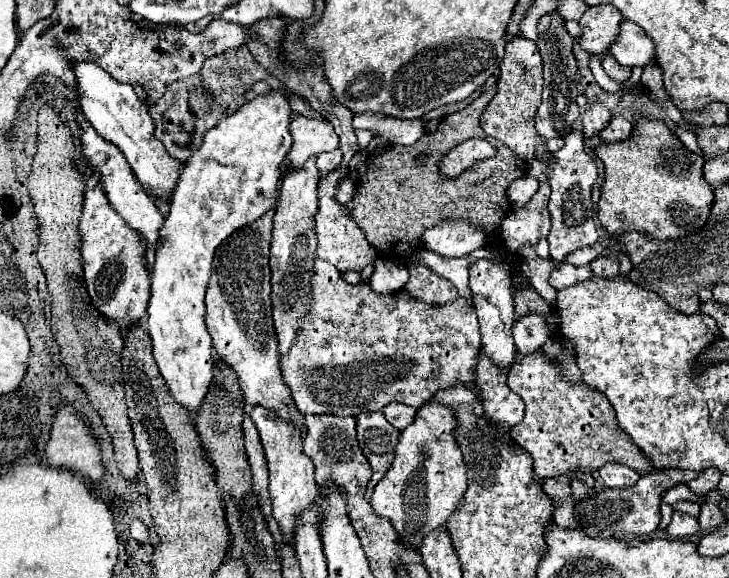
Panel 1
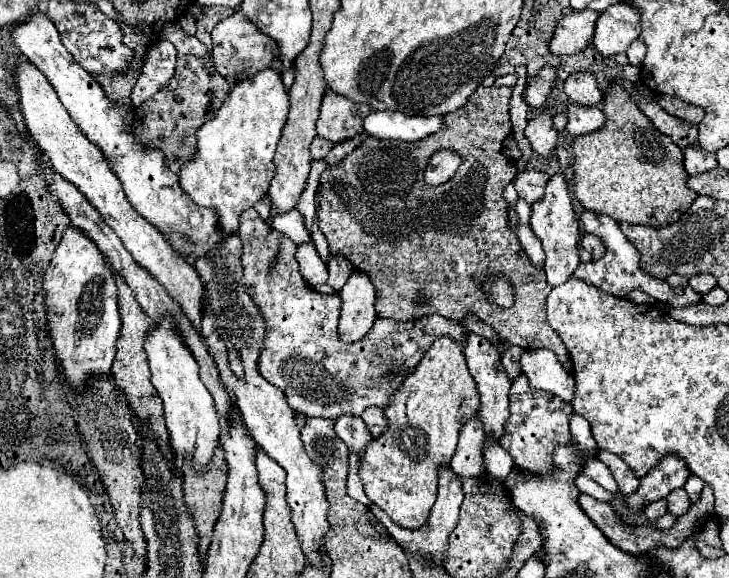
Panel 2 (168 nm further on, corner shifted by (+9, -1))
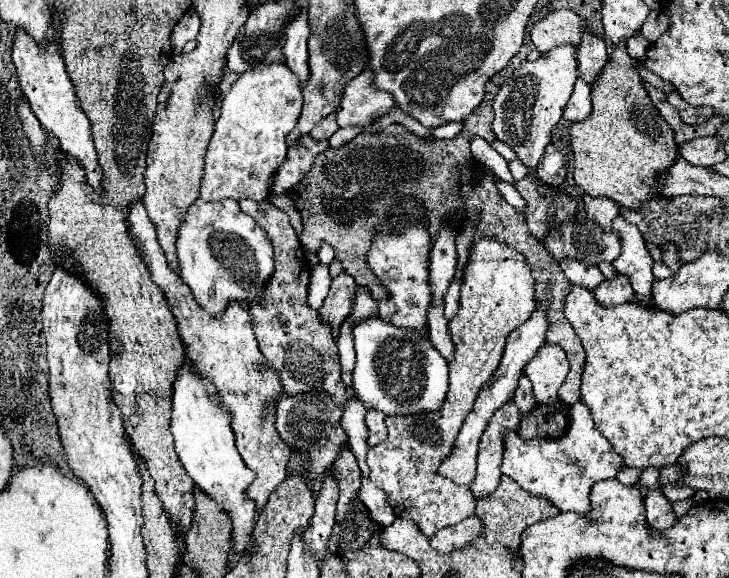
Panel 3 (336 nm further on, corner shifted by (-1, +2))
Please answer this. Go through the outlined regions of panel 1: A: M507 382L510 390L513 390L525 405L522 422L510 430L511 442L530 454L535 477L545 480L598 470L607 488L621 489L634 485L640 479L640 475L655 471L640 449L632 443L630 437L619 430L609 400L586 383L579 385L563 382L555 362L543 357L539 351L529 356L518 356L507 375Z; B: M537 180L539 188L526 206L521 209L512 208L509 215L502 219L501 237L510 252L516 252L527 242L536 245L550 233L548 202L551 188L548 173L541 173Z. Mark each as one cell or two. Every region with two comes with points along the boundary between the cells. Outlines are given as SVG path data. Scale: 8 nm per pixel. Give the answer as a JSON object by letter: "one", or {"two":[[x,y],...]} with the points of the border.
{"A":{"two":[[597,469],[604,463],[616,462],[631,467],[639,475]]},"B":"one"}

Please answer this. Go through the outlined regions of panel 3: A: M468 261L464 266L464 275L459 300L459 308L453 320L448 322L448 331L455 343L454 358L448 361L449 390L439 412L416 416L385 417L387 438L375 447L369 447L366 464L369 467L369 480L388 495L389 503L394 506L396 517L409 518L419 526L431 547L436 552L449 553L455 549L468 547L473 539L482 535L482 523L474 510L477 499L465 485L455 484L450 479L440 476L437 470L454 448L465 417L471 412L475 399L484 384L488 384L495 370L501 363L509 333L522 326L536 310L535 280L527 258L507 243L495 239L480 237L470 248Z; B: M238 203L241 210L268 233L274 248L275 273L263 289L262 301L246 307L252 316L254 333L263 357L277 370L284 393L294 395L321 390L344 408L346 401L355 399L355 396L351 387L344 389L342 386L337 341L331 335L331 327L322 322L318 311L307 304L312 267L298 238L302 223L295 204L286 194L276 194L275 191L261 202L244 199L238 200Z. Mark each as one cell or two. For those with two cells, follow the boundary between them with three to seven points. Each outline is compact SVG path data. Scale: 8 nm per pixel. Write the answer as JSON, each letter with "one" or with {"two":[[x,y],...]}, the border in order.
{"A":{"two":[[473,513],[457,523],[438,529],[429,538]]},"B":{"two":[[268,198],[289,218],[297,235]]}}

